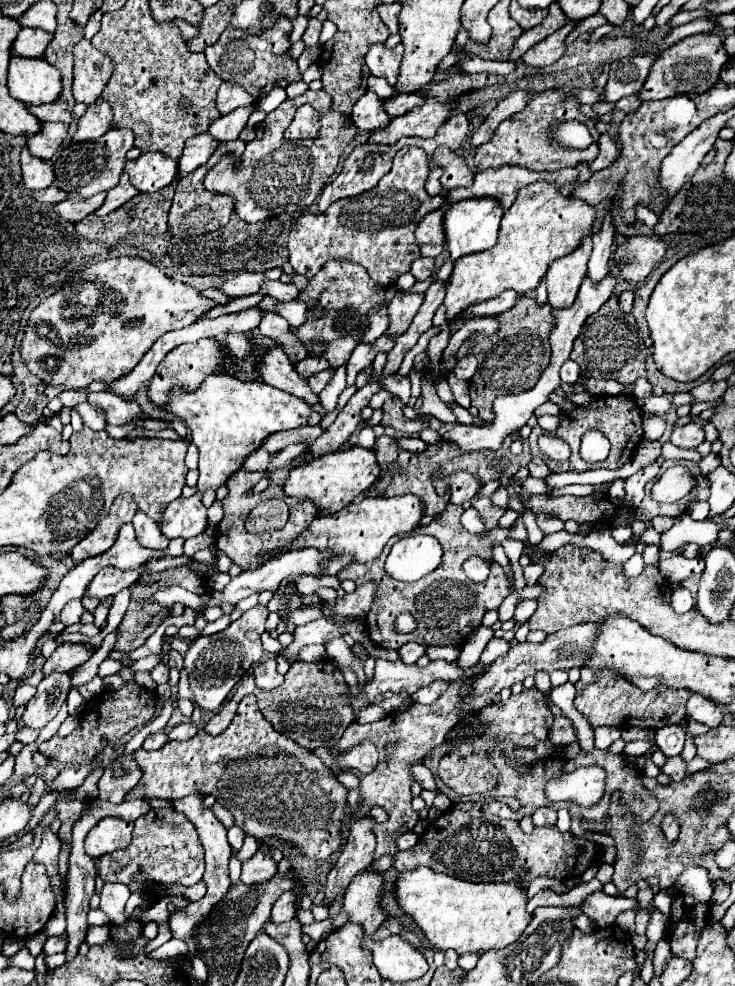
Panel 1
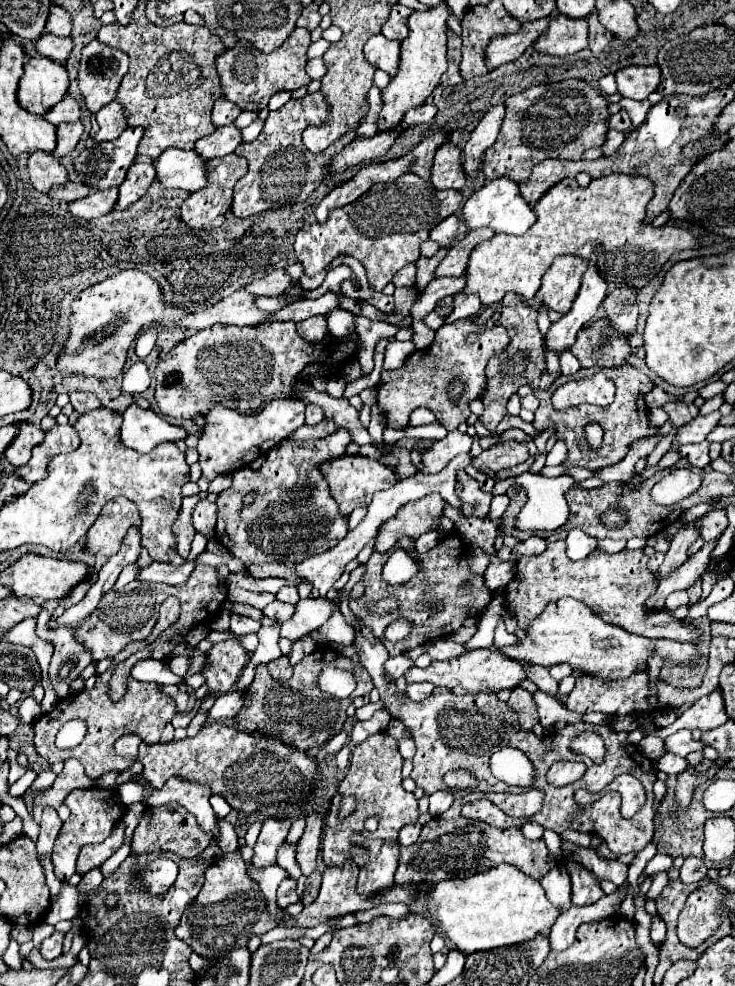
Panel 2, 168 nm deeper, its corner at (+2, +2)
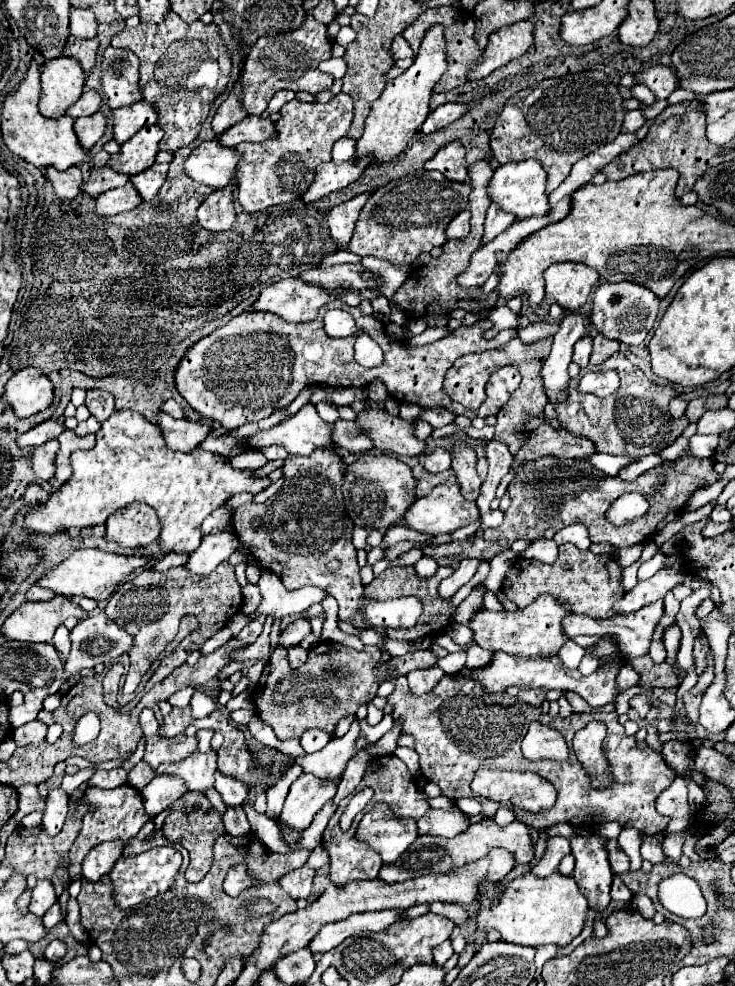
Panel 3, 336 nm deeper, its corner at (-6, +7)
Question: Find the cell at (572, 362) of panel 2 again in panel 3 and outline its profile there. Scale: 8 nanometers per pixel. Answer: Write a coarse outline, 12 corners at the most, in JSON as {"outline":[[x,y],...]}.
{"outline":[[583,336],[573,350],[573,362],[585,368],[591,338]]}

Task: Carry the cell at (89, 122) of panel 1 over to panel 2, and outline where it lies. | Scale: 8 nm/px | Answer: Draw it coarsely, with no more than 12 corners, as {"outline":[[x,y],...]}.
{"outline":[[113,101],[97,113],[95,141],[113,141],[127,129],[123,105]]}

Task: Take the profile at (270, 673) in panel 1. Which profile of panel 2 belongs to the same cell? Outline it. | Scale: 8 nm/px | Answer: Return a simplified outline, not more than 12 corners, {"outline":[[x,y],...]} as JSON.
{"outline":[[285,655],[267,663],[273,679],[285,681],[293,675]]}

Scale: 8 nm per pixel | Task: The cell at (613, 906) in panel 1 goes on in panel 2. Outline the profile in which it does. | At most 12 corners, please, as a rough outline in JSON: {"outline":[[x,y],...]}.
{"outline":[[567,863],[571,903],[593,905],[603,897],[599,879],[583,865]]}

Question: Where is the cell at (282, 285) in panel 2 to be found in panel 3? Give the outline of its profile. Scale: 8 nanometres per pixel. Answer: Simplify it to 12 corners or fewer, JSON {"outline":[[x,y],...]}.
{"outline":[[361,264],[311,268],[299,280],[321,288],[375,288]]}

